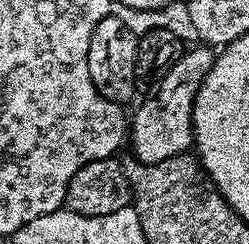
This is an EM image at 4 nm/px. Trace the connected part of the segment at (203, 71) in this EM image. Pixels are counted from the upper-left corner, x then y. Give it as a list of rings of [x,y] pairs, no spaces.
[[[196,44],[192,50],[181,53],[159,79],[160,87],[156,90],[156,98],[148,98],[130,118],[131,153],[139,162],[154,163],[166,160],[175,154],[187,154],[194,146],[192,129],[192,109],[196,103],[196,93],[206,75],[210,72],[214,61],[213,47],[207,44]]]

